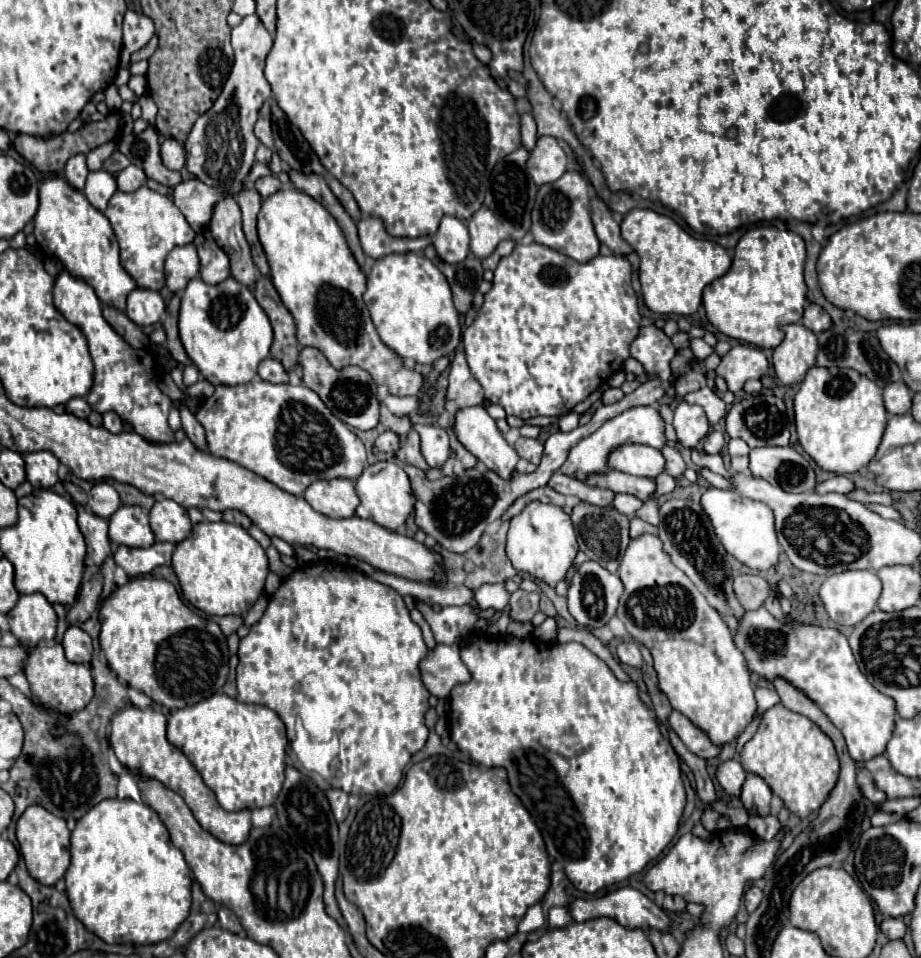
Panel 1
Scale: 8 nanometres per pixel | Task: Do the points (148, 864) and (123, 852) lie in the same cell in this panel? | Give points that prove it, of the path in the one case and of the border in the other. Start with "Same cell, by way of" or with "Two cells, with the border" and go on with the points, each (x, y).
Same cell, by way of (138, 852)

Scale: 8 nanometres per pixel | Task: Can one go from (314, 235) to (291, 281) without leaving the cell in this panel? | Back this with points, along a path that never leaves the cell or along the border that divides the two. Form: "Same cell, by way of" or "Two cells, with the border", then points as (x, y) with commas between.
Same cell, by way of (305, 258)

